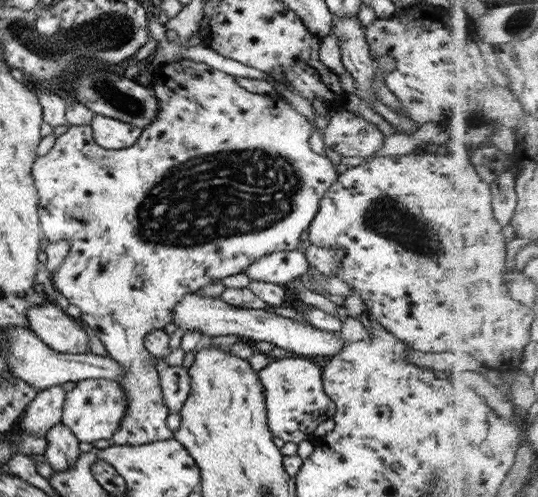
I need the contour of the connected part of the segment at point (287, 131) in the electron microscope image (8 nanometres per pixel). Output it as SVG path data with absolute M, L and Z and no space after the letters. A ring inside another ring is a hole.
M180 59L175 62L166 63L163 66L151 68L150 72L152 77L150 87L153 91L152 94L156 97L158 110L155 119L141 130L139 137L131 146L121 149L105 149L103 146L97 145L93 141L89 124L69 126L68 128L60 129L59 132L57 132L53 146L49 148L49 151L47 151L45 155L37 156L34 159L33 165L30 167L30 174L34 179L35 191L37 192L38 197L37 217L43 237L48 241L48 243L59 241L59 239L63 239L63 241L69 241L69 250L67 255L52 273L52 286L55 287L57 292L65 297L69 304L75 305L75 307L79 309L82 323L86 324L86 327L93 330L93 333L97 336L97 339L99 339L101 344L103 344L108 357L111 357L115 363L122 365L122 368L124 369L124 375L122 375L121 379L118 379L117 383L121 386L122 392L126 397L126 410L123 414L123 418L121 418L121 424L117 426L117 431L115 431L111 437L111 439L113 439L114 443L117 445L141 445L152 441L161 441L173 437L172 432L169 431L169 429L167 429L165 426L166 417L170 415L170 413L167 407L165 407L164 401L162 400L160 383L158 382L158 373L156 372L154 366L155 357L151 357L147 350L145 350L145 346L143 346L144 337L149 333L149 331L162 330L165 328L165 326L167 326L167 324L172 323L173 307L175 307L175 304L179 303L179 301L181 301L181 299L186 294L196 294L196 290L201 289L201 287L205 287L209 284L217 284L218 282L220 283L223 277L227 277L228 275L244 273L245 269L247 269L251 263L257 261L257 259L263 257L263 255L271 253L272 251L295 250L300 244L299 235L301 235L301 231L308 227L309 222L313 219L315 213L317 213L319 202L321 201L323 194L338 176L338 174L335 172L335 166L331 164L329 158L315 154L311 150L311 147L309 146L309 137L311 137L311 123L309 120L305 119L303 115L297 113L297 111L293 109L291 104L289 104L289 102L287 102L287 100L285 100L281 94L276 94L275 92L272 94L249 93L249 91L245 91L245 89L239 87L239 85L237 85L230 75L227 75L218 69L213 69L212 67L209 67L209 65L205 65L201 62L191 61L190 59Z

